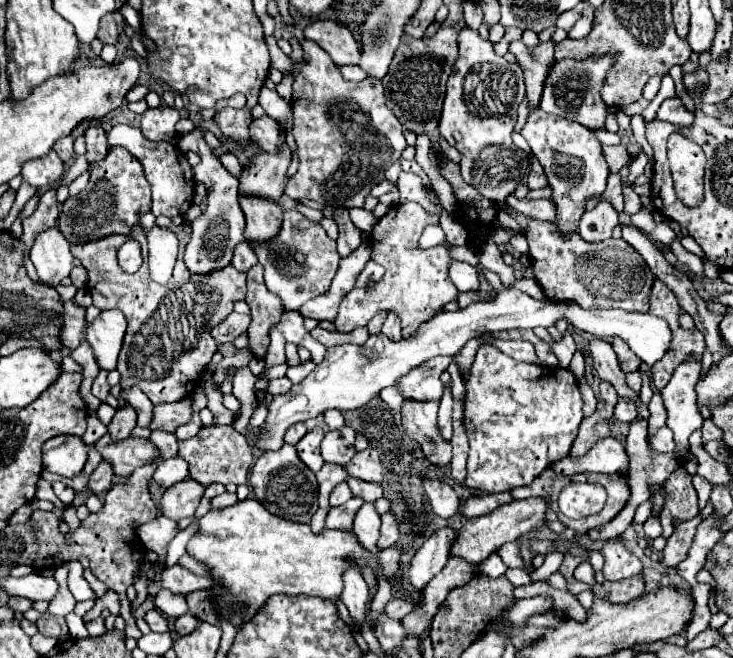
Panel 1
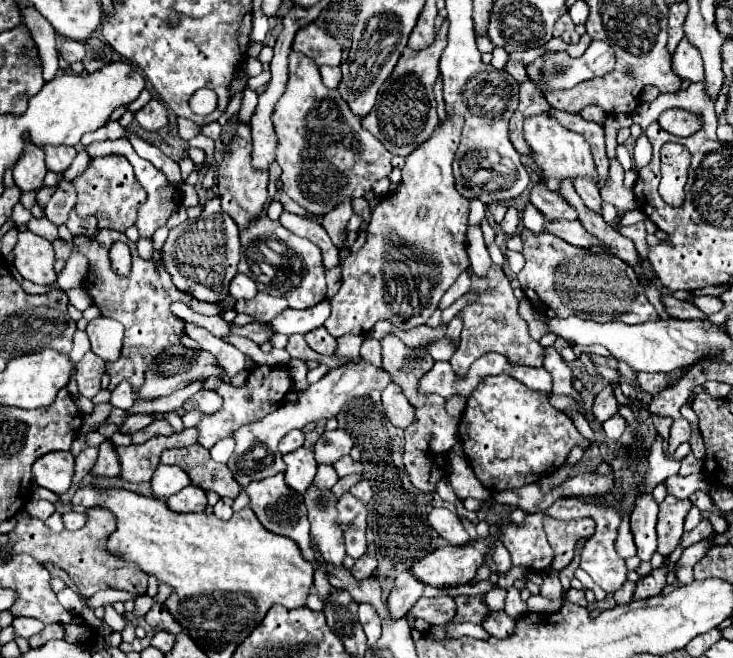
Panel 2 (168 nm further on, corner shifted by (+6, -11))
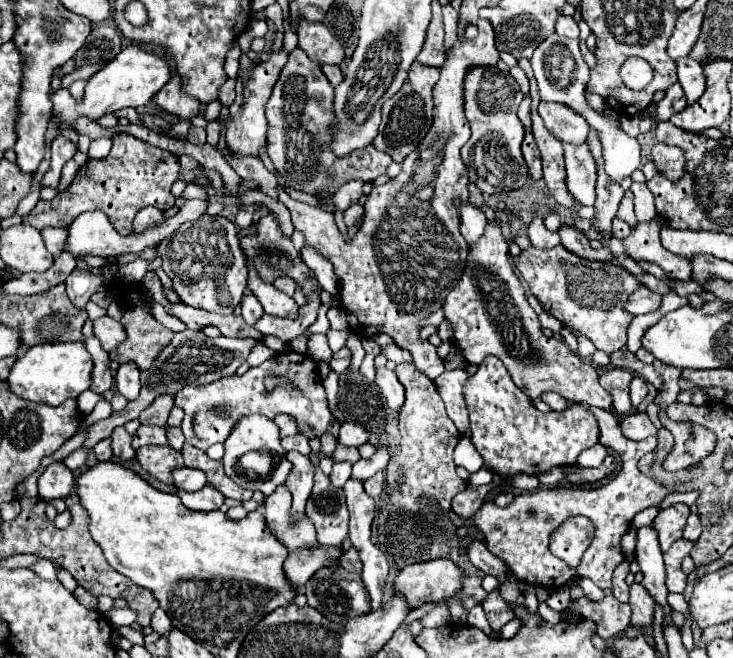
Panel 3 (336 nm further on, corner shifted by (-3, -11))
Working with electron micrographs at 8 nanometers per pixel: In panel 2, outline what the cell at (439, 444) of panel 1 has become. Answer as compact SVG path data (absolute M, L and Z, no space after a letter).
M390 383L382 391L382 405L384 405L386 417L394 427L404 429L410 423L414 423L414 407L408 403L408 399L404 397L402 389L396 383Z

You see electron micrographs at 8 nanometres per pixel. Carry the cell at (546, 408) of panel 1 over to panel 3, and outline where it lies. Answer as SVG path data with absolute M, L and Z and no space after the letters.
M491 355L477 367L477 373L467 383L465 397L471 419L471 441L485 465L505 479L521 473L541 475L553 467L573 465L583 449L599 441L599 427L587 409L573 405L561 413L541 413L513 383L505 365Z

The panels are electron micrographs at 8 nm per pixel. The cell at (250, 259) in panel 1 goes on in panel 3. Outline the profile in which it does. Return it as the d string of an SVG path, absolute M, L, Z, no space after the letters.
M247 291L247 293L243 295L241 309L243 309L243 319L245 319L247 323L251 323L251 325L263 315L263 307L261 307L259 299L257 299L251 291Z

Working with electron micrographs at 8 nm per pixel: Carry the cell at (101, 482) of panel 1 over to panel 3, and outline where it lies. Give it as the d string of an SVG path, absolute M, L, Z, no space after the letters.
M115 427L111 435L111 447L115 461L131 461L135 457L135 449L131 447L131 435L125 431L125 427Z

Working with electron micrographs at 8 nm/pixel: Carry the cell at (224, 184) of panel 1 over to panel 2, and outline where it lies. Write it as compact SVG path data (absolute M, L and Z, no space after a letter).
M214 197L208 201L198 219L188 221L188 227L174 227L168 233L168 239L162 247L162 263L172 277L172 283L190 293L198 301L220 303L226 299L230 279L236 275L240 261L240 239L238 225L226 215L220 207L220 199Z

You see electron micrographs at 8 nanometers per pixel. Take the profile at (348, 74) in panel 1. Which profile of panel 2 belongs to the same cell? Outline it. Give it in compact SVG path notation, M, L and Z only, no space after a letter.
M322 65L320 67L320 75L322 75L322 81L328 89L336 89L342 75L340 75L340 67L328 67L328 65Z

